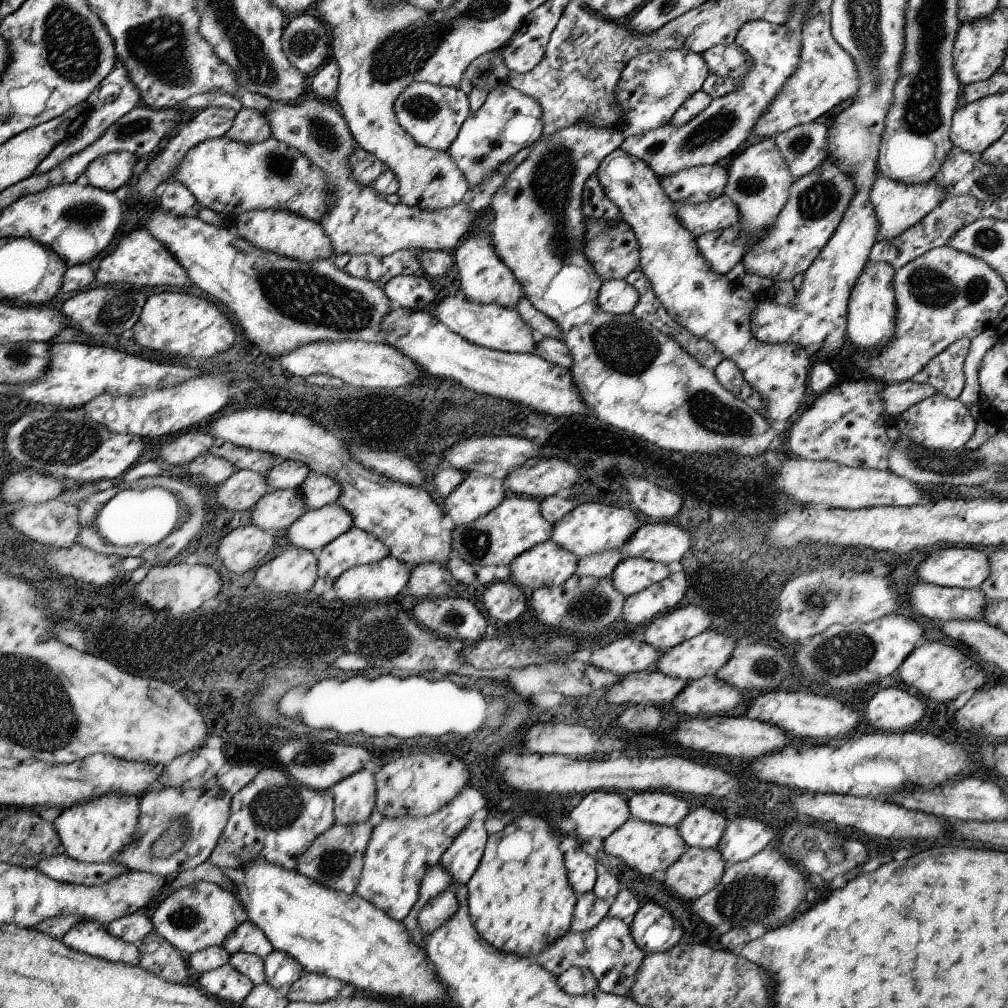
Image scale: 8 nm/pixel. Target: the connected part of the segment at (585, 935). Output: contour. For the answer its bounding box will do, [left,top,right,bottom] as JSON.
[533,918,643,996]

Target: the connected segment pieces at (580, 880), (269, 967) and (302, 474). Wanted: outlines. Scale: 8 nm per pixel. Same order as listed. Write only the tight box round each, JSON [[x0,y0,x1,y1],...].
[[563,848,597,896],[263,950,303,992],[265,460,309,492]]

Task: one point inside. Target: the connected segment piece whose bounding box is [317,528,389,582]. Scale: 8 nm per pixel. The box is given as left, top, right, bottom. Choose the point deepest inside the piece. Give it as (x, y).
(354, 548)

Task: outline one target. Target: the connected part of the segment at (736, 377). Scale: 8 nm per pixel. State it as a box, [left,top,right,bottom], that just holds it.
[713,360,765,412]

